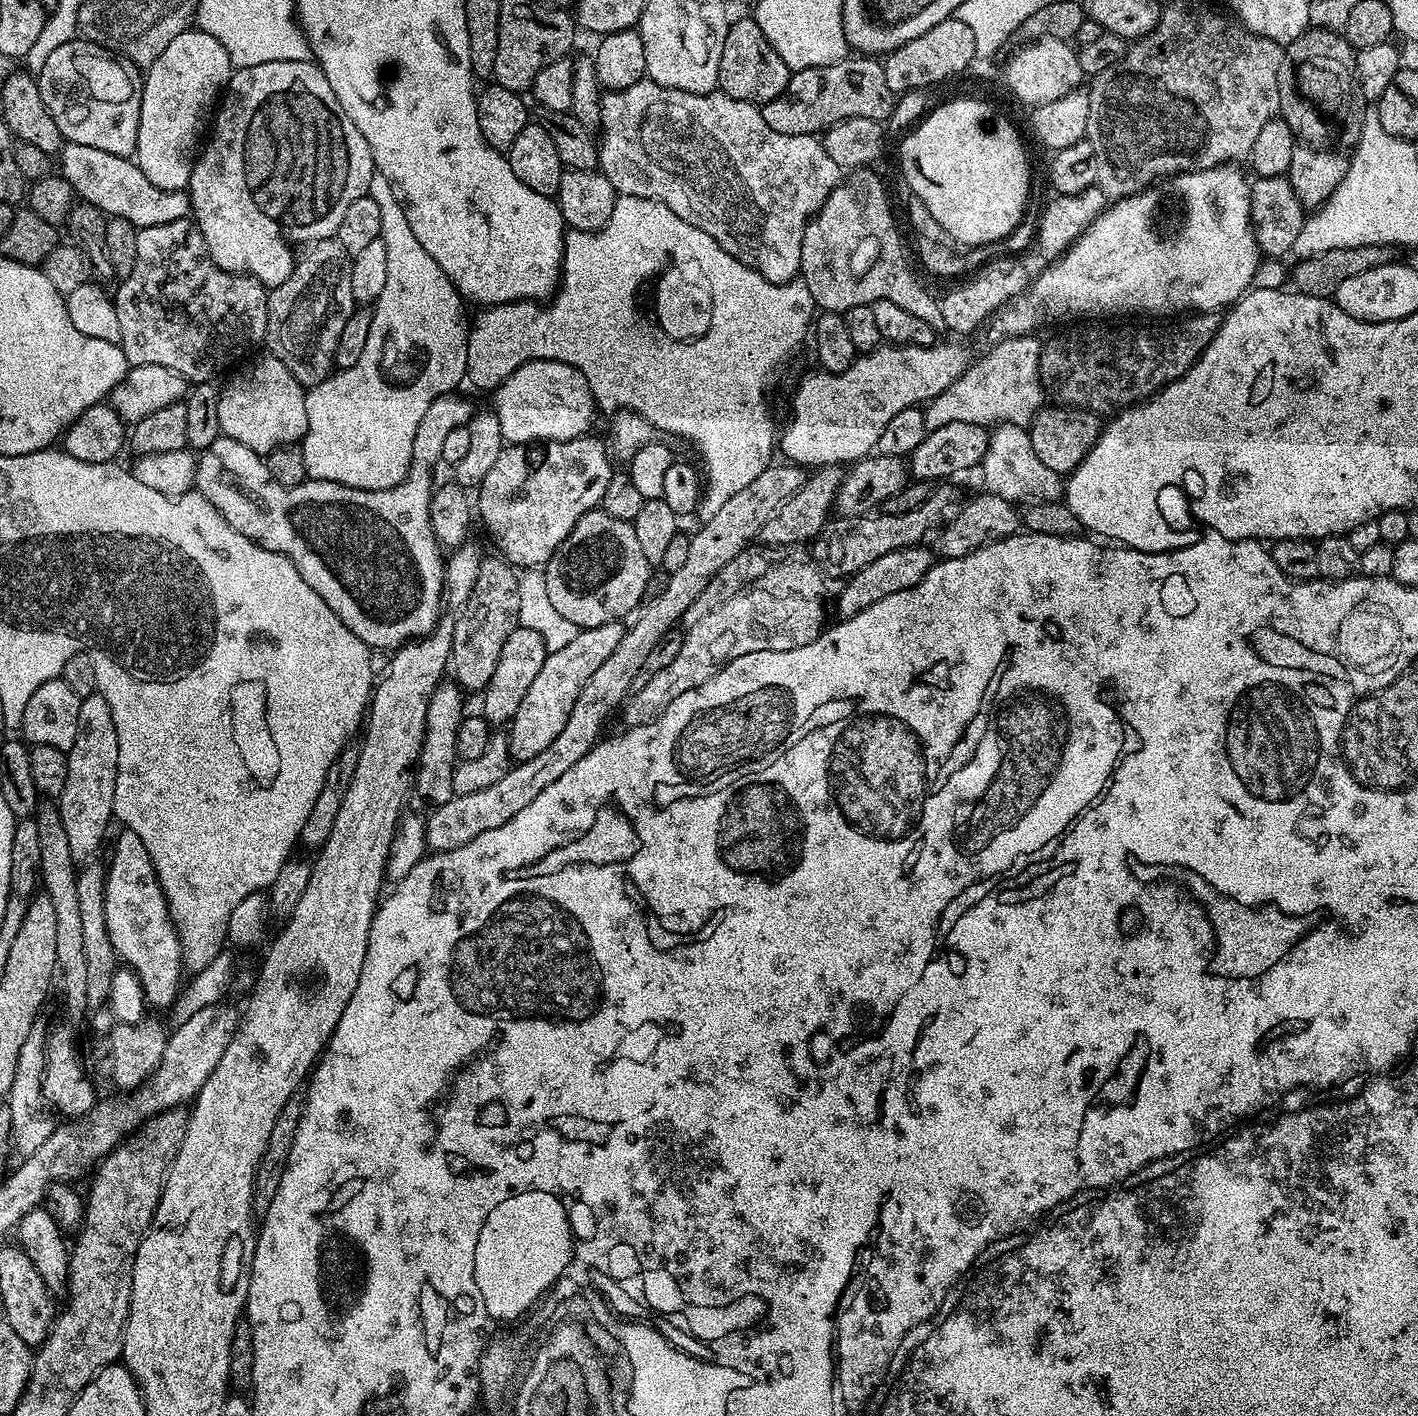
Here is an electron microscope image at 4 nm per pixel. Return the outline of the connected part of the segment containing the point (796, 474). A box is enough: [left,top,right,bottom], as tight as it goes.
[424,462,806,852]

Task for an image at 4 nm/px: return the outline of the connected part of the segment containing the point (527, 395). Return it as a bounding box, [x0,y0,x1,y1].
[494,360,597,446]

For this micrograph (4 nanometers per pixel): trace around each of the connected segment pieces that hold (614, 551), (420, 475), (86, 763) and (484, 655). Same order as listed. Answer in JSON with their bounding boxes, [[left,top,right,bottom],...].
[[542,510,650,630],[195,394,474,650],[58,694,118,862],[450,558,520,693]]

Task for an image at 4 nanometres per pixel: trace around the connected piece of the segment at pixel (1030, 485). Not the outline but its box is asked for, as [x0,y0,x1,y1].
[978,424,1066,506]

